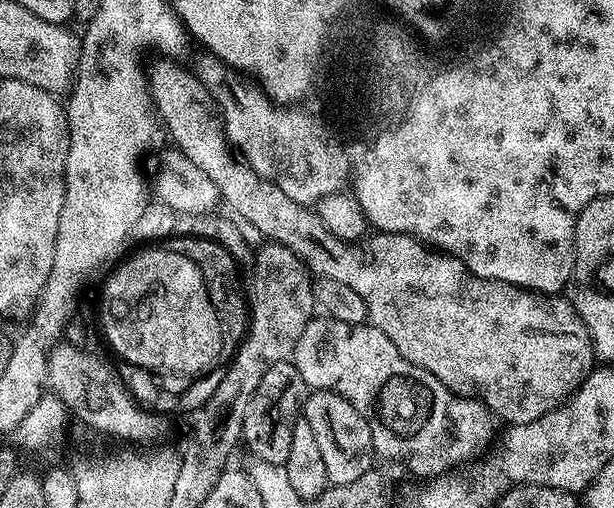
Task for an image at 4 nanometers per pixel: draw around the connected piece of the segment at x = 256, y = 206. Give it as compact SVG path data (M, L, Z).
M175 60L155 61L159 62L149 66L147 74L149 98L154 109L155 106L159 109L168 136L175 141L172 142L174 149L180 150L210 185L211 182L215 185L231 214L261 228L264 239L274 240L292 250L307 263L312 275L337 280L337 284L345 284L361 296L361 300L365 300L367 322L385 332L409 364L425 368L425 372L437 376L445 388L460 398L479 399L496 419L504 418L504 423L513 426L529 424L545 416L545 412L562 406L596 369L597 359L589 332L574 305L568 299L566 302L563 296L540 294L526 286L482 278L451 254L442 253L407 234L375 232L357 242L346 242L330 234L311 206L303 206L285 196L277 184L262 178L236 153L223 130L223 119L212 103L211 93L195 73L188 67L186 70L179 66L183 64Z

